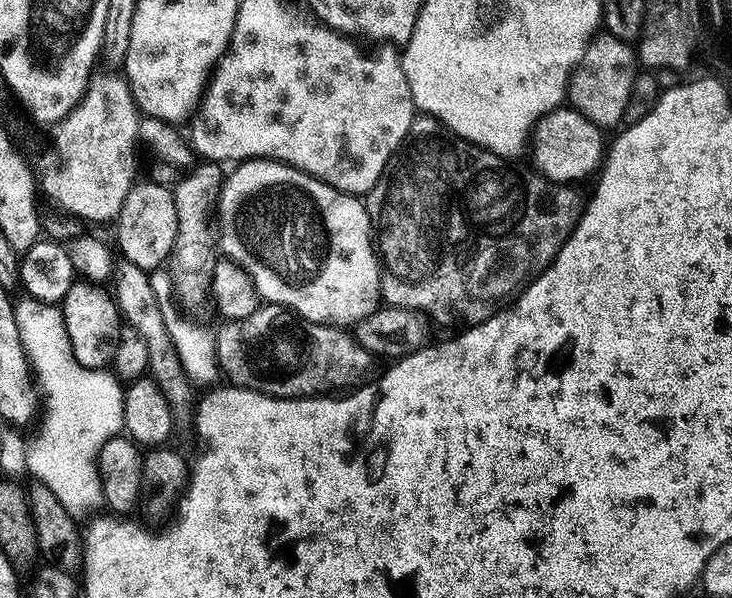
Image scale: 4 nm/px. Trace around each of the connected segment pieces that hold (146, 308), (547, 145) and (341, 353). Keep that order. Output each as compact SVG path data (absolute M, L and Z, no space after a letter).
M124 262L115 269L114 299L116 307L120 309L121 317L134 329L146 338L148 349L150 350L150 362L148 372L153 380L161 386L168 386L171 380L185 379L182 370L182 362L178 358L178 350L174 350L172 333L170 326L162 318L162 310L154 298L154 288L149 273L143 268Z
M561 106L554 112L549 112L544 117L537 129L534 138L534 148L536 144L536 164L539 175L556 186L572 186L575 180L584 180L588 175L595 173L606 160L606 140L605 133L594 122L590 122L581 112L577 112L571 106Z
M265 303L263 306L256 308L249 317L246 317L242 321L235 321L234 323L224 322L220 325L222 325L221 328L219 329L217 327L214 332L216 338L216 361L220 364L220 372L223 373L223 375L228 375L229 378L232 379L229 381L231 381L235 387L249 388L250 390L261 392L267 396L277 396L278 398L298 398L300 400L304 396L323 396L325 394L336 394L341 390L351 390L357 387L357 385L365 379L363 376L367 374L368 367L374 363L372 353L364 349L359 342L357 342L355 335L352 335L343 327L333 326L330 324L315 324L309 320L304 320L301 316L296 315L296 313L283 308L281 304Z

